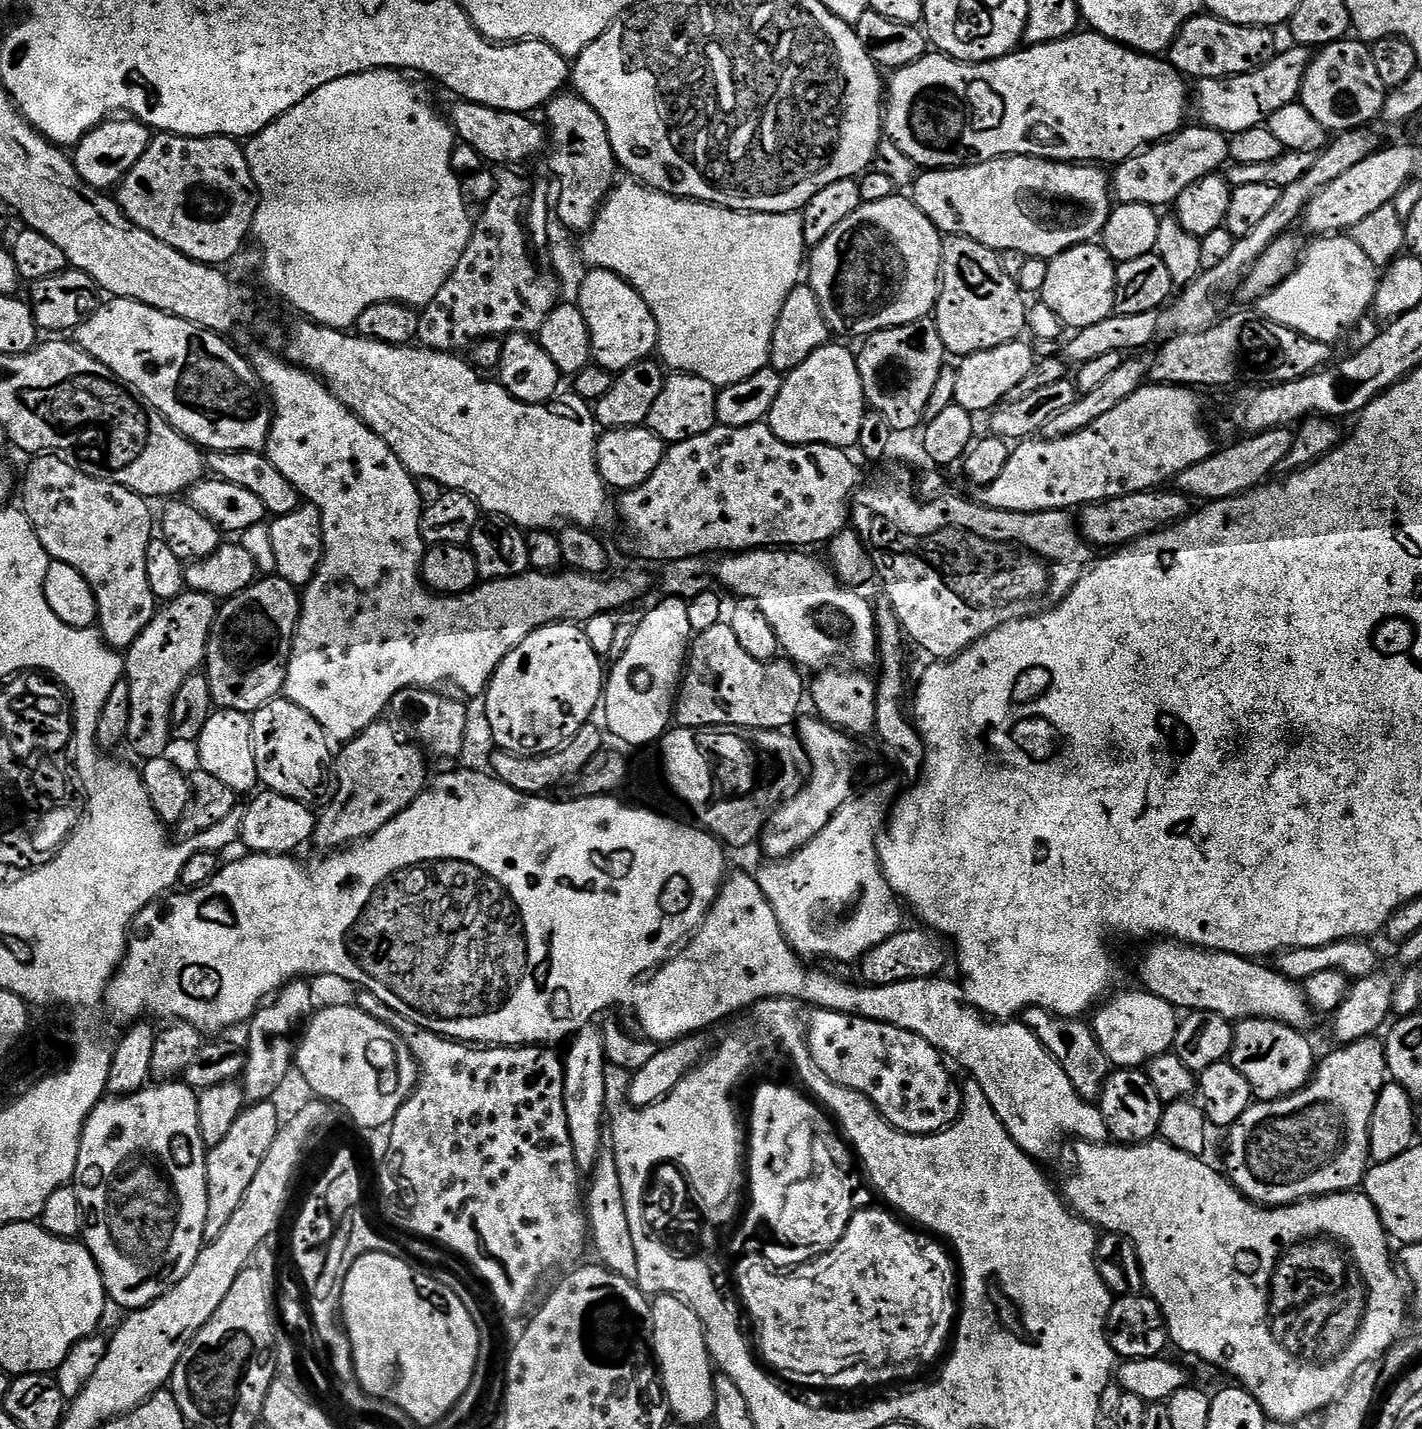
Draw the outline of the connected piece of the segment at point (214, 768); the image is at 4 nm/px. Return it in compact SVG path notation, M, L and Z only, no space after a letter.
M216 708L202 726L202 734L194 741L196 756L200 759L199 771L214 774L218 782L230 786L237 794L252 794L257 791L260 779L258 766L254 762L254 742L252 741L252 717L247 712Z

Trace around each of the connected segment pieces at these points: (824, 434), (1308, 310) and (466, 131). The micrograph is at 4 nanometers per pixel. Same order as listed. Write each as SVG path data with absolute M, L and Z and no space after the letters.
M829 342L814 350L802 366L784 376L784 385L778 390L778 398L774 398L766 423L772 433L787 444L829 444L848 450L858 442L858 430L862 430L865 411L856 352Z
M1329 234L1313 241L1303 249L1300 263L1286 279L1258 301L1258 312L1265 320L1278 322L1306 338L1335 345L1336 339L1373 307L1378 268L1348 234Z
M457 99L452 108L450 123L459 143L474 146L474 150L489 165L520 166L532 160L546 148L546 128L543 123L535 124L531 115L522 112L503 112L490 106Z

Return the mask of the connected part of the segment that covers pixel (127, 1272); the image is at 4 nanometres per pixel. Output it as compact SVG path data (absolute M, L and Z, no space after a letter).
M160 1082L155 1086L144 1088L140 1092L133 1092L130 1096L118 1096L101 1100L94 1111L88 1116L84 1124L84 1133L80 1139L78 1150L78 1166L72 1175L72 1184L78 1194L78 1202L82 1202L82 1214L84 1215L84 1231L82 1243L90 1250L94 1262L104 1279L104 1290L108 1294L109 1301L114 1305L121 1304L127 1310L145 1308L147 1304L153 1304L158 1298L162 1298L186 1274L190 1274L190 1266L198 1258L201 1248L206 1241L206 1206L208 1205L208 1183L206 1182L206 1166L208 1165L208 1152L204 1146L204 1139L198 1130L198 1102L197 1093L183 1082Z

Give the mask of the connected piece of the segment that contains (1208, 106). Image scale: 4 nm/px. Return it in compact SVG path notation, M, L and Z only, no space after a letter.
M1291 46L1277 51L1269 64L1255 68L1252 72L1237 76L1223 76L1220 80L1196 80L1194 84L1194 112L1200 115L1199 123L1205 128L1213 128L1237 136L1242 130L1267 125L1274 110L1297 103L1300 87L1304 81L1304 70L1312 61L1313 53L1303 46Z

